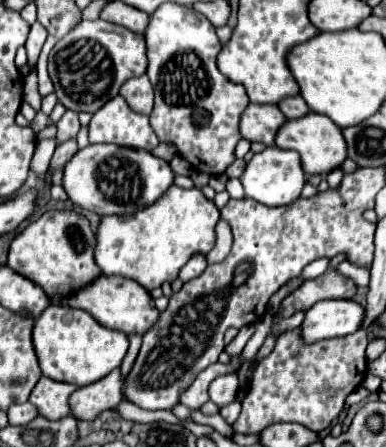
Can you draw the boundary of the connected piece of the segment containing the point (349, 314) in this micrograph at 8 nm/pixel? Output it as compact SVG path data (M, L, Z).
M325 299L313 305L301 323L305 341L343 337L361 329L365 309L351 299Z

